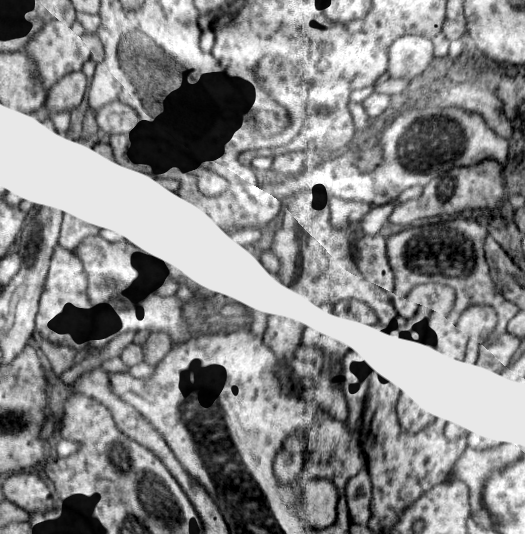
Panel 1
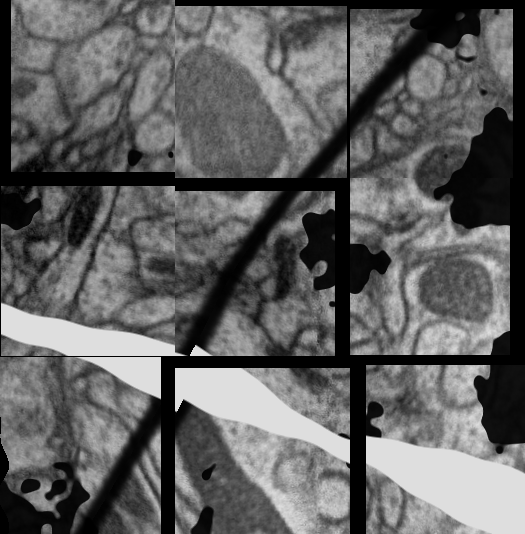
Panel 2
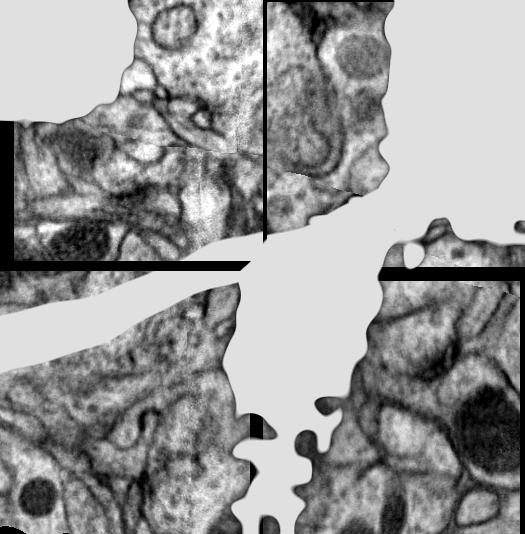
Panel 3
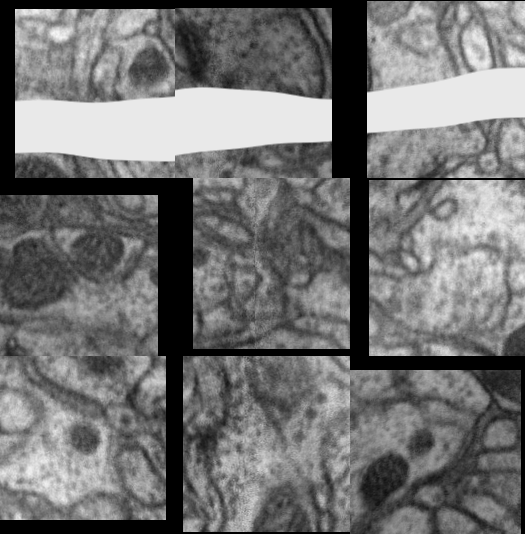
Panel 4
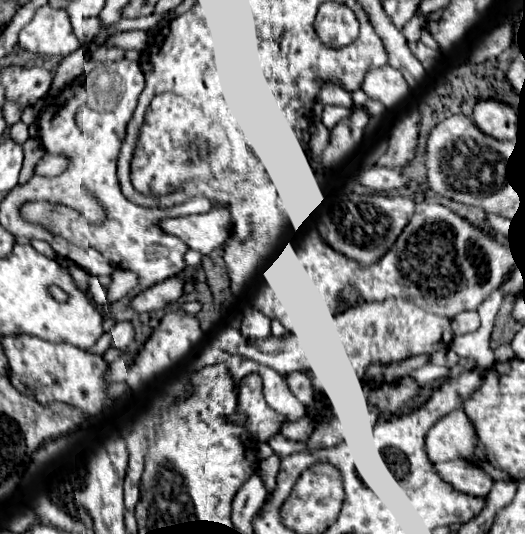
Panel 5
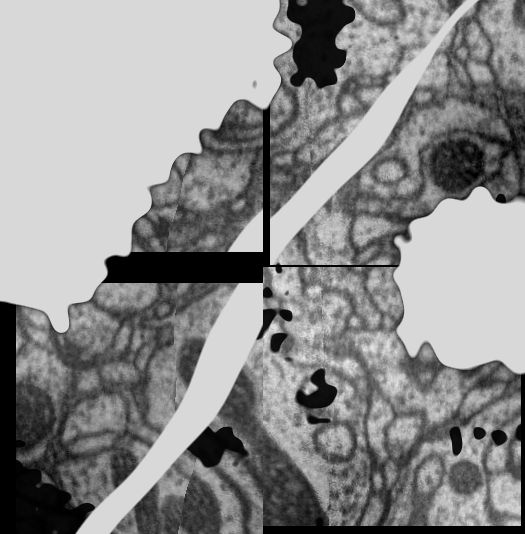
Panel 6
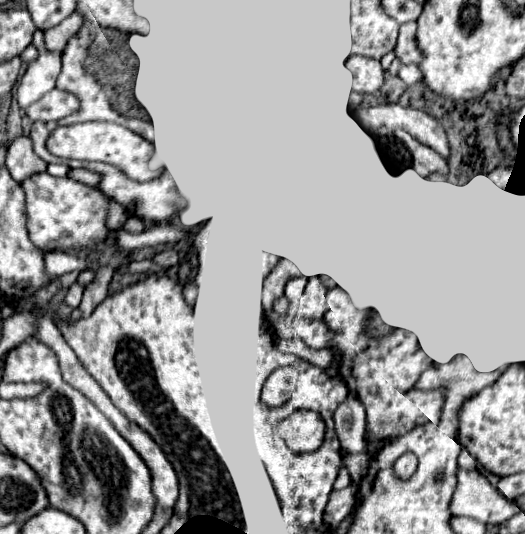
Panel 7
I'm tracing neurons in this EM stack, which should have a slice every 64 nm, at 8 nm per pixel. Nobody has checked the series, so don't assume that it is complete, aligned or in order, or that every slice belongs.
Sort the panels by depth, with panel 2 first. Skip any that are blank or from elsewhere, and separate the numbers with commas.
2, 1, 7, 6, 3, 5, 4

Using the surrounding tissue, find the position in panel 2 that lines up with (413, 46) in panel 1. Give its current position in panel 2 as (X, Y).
(430, 67)

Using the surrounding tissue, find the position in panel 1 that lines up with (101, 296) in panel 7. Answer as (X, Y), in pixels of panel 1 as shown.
(162, 352)

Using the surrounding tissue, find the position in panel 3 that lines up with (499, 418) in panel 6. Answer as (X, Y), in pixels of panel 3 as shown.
(4, 442)

